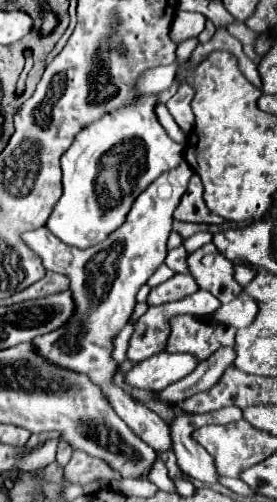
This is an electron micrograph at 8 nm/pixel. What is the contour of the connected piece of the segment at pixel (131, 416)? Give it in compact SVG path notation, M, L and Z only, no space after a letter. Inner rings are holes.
M186 161L179 167L163 173L157 177L135 201L131 207L131 213L127 215L127 221L107 237L107 241L89 247L89 249L77 249L69 247L63 241L59 241L55 235L49 233L47 227L25 231L21 239L43 259L43 265L47 271L59 271L71 279L71 293L75 311L71 319L45 335L39 335L33 339L33 347L45 361L87 375L99 389L105 393L109 405L113 411L139 435L143 441L147 441L157 453L171 447L171 435L167 423L151 411L145 403L131 397L127 391L115 385L113 377L117 371L117 361L113 359L113 339L117 331L121 331L129 317L133 315L133 309L137 305L135 295L141 289L141 285L147 283L147 279L155 273L159 265L163 265L167 257L167 237L171 233L173 223L173 211L179 205L181 195L187 191L187 183L193 175L193 169Z

